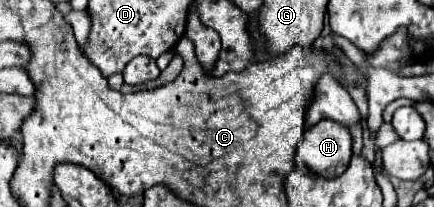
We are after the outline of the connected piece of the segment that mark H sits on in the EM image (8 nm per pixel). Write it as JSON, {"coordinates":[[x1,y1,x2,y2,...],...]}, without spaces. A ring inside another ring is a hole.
{"coordinates":[[322,119,304,131,296,159,322,177,338,177,352,157,352,137,340,123]]}

